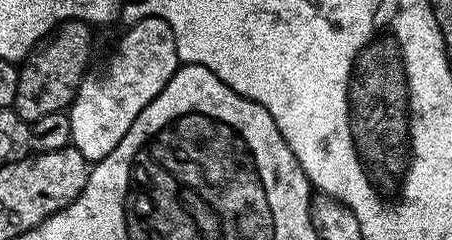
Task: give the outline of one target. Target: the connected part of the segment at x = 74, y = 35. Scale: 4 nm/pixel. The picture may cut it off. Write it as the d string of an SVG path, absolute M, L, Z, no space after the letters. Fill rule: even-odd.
M65 20L56 25L19 65L18 98L16 113L29 122L45 114L65 111L71 105L80 82L89 71L88 59L92 56L93 29L83 20Z

